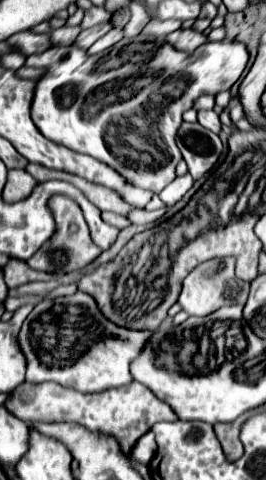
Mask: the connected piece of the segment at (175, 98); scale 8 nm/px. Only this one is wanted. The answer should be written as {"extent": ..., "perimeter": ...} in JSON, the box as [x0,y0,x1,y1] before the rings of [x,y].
{"extent":[26,35,250,193],"perimeter":[[[146,35],[132,39],[124,37],[104,53],[96,55],[86,55],[86,51],[76,44],[52,46],[26,59],[26,66],[46,69],[34,87],[30,107],[32,121],[46,139],[114,167],[114,171],[134,187],[160,193],[170,181],[174,181],[176,165],[182,159],[182,153],[176,147],[176,131],[182,123],[182,113],[192,109],[194,101],[202,95],[216,97],[220,91],[228,91],[242,77],[248,59],[250,55],[244,43],[204,43],[196,53],[186,55],[184,51],[170,47],[170,43],[156,41]]]}

